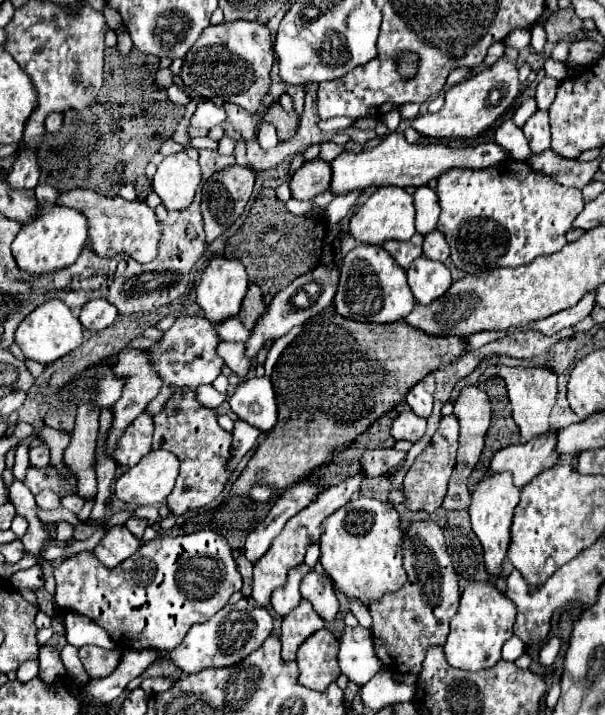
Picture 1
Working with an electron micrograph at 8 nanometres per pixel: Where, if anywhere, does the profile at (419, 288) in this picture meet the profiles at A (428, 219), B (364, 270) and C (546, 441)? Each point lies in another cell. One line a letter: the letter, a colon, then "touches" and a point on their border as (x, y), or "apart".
A: apart
B: touches (409, 287)
C: apart

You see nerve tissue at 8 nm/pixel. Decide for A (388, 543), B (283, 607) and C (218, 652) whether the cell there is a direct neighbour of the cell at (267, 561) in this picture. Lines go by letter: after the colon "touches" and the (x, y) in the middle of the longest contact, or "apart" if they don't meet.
A: touches (330, 514)
B: touches (284, 584)
C: touches (258, 604)

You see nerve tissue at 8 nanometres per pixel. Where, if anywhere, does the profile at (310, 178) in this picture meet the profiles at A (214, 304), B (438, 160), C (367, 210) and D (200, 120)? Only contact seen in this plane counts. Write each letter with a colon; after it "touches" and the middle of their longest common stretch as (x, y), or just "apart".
A: apart
B: touches (330, 176)
C: apart
D: apart

